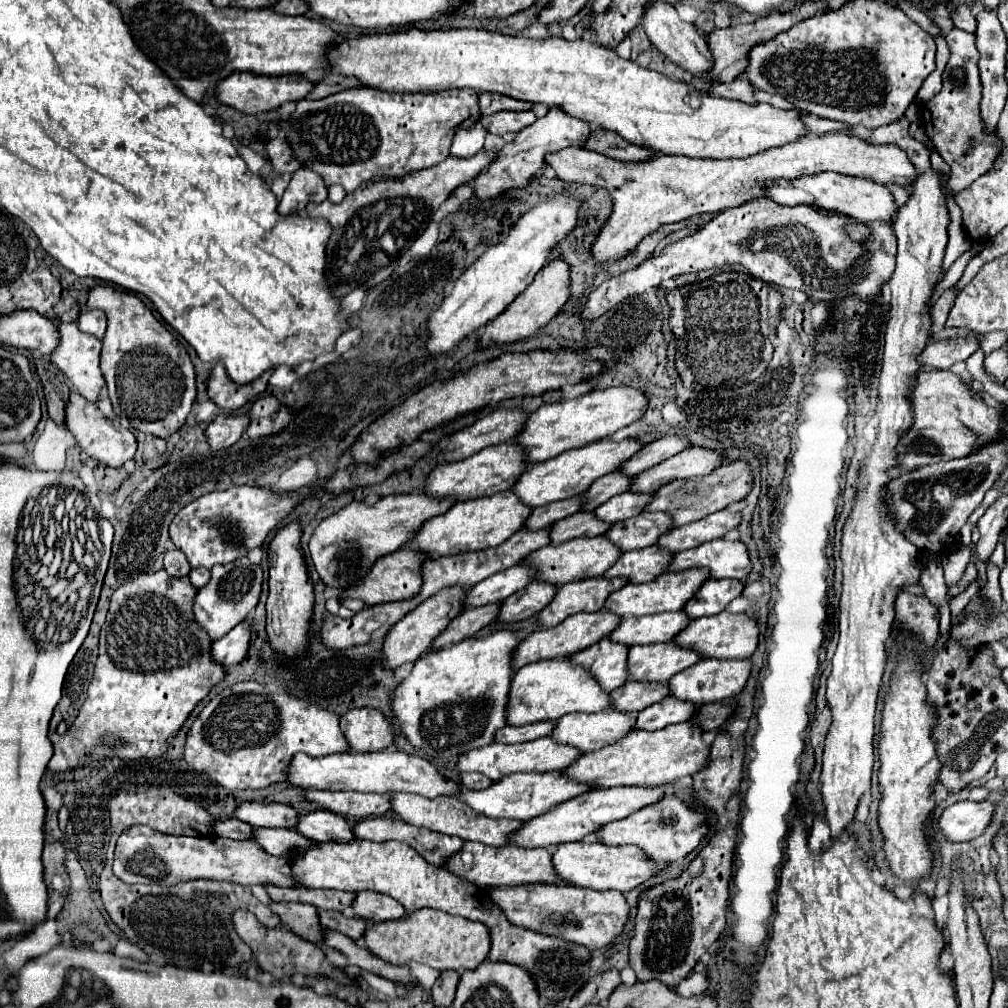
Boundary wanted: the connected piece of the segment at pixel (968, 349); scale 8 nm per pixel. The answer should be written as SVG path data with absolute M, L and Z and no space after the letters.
M959 335L945 341L931 341L921 353L921 365L933 369L949 369L957 361L965 361L979 349L975 335Z

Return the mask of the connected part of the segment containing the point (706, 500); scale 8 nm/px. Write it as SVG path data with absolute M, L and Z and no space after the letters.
M741 459L741 461L727 463L719 469L715 469L711 475L679 479L679 481L671 481L671 483L663 485L657 491L657 497L647 507L647 511L667 511L667 513L673 515L675 527L679 527L679 525L685 525L685 523L699 521L703 517L715 513L715 511L725 509L727 505L731 505L735 501L745 499L751 489L753 489L753 471L751 471L749 463Z

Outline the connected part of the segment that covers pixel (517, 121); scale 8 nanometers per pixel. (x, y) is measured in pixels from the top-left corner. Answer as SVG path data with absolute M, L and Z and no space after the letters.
M499 111L493 115L481 115L481 125L489 133L503 137L505 133L517 133L535 121L533 111Z

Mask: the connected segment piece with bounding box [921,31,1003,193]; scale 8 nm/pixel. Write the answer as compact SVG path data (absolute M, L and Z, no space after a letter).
M951 31L945 35L945 41L949 45L951 57L943 71L943 89L925 105L921 125L925 133L929 135L929 139L933 141L933 145L937 147L939 155L951 167L949 189L953 193L959 193L993 167L1003 147L1001 147L1001 141L997 141L995 131L989 133L981 119L981 111L979 111L981 79L977 69L979 53L975 47L975 35L965 31Z

